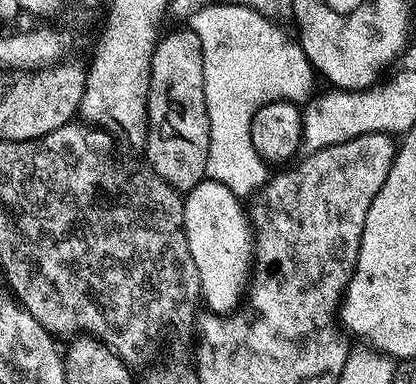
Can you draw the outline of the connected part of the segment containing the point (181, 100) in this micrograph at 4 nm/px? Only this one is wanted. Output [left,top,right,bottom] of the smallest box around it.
[143,27,209,195]

